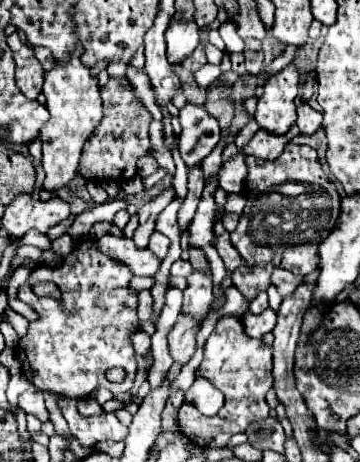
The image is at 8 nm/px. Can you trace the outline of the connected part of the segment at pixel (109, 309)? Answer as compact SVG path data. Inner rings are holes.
M81 239L75 241L75 247L69 255L65 255L59 265L43 265L39 263L29 281L19 287L17 297L27 303L35 313L37 319L29 321L29 331L27 335L17 343L17 357L21 361L21 371L23 375L39 389L39 391L49 391L55 395L65 395L73 399L83 399L91 395L97 387L111 389L111 393L125 393L133 387L133 379L137 373L137 361L135 361L135 351L131 343L131 335L141 331L141 321L137 317L137 293L131 291L131 279L133 273L127 265L123 265L117 259L111 259L103 255L97 247L97 241L93 239ZM33 283L53 283L61 291L61 299L53 297L41 297L33 293ZM109 367L123 367L125 369L125 381L115 385L105 379L105 371Z

